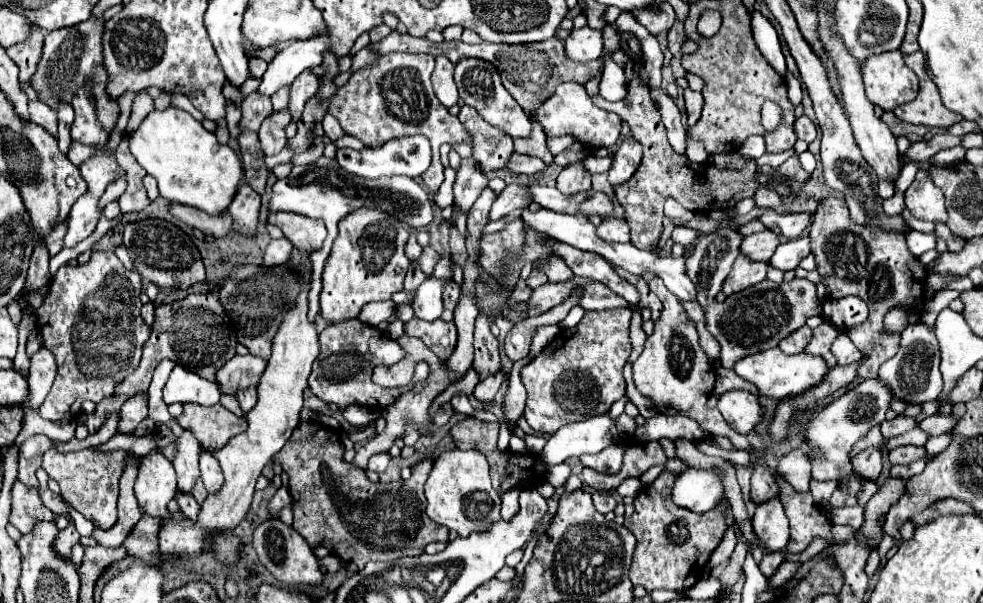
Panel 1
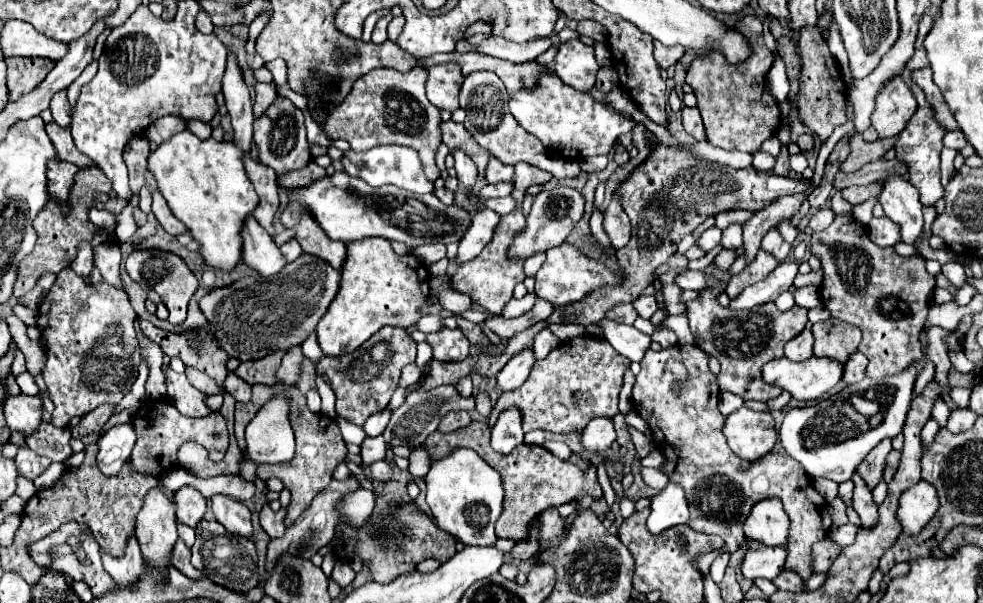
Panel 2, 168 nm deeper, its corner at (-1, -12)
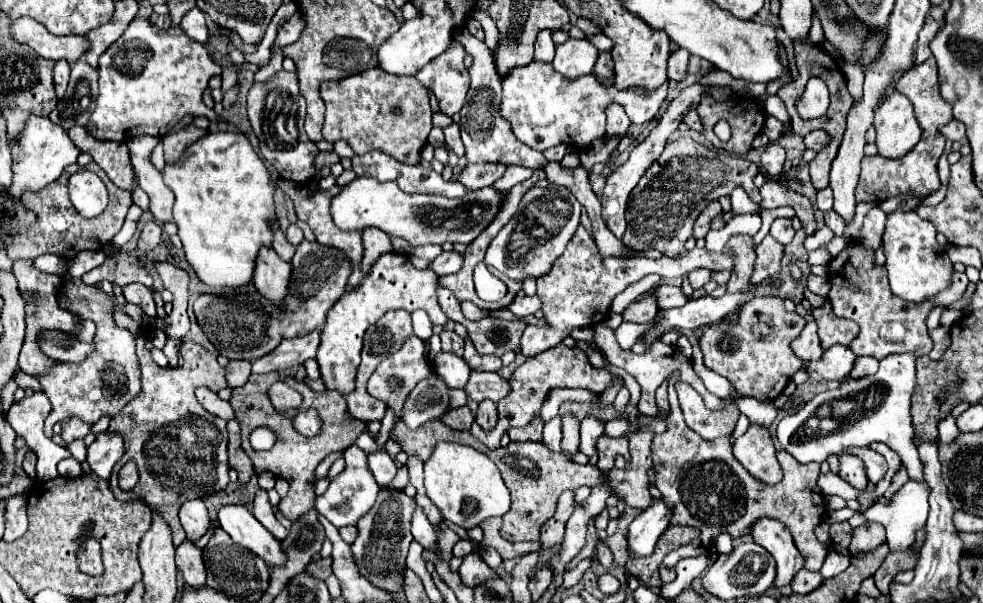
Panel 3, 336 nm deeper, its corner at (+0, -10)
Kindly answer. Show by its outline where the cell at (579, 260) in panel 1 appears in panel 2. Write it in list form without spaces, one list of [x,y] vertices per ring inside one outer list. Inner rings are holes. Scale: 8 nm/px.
[[[640,295],[636,301],[632,301],[632,307],[636,309],[636,313],[644,319],[650,319],[656,311],[656,299],[654,295],[652,297],[646,297],[646,295]]]

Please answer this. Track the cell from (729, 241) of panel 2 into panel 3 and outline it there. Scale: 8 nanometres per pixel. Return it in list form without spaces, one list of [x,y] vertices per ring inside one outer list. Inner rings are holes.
[[[583,225],[577,227],[573,239],[567,243],[565,253],[555,261],[553,269],[549,275],[537,279],[537,295],[543,303],[543,315],[545,315],[545,327],[541,325],[529,325],[521,337],[521,353],[525,357],[535,357],[541,351],[559,345],[565,337],[569,337],[569,333],[579,327],[593,327],[597,323],[601,323],[609,311],[611,311],[611,301],[617,293],[621,293],[627,285],[639,281],[641,277],[649,275],[649,273],[657,273],[665,279],[679,279],[683,275],[687,275],[689,271],[697,269],[697,267],[705,267],[711,271],[719,271],[719,269],[727,269],[733,271],[733,255],[709,255],[705,249],[695,247],[693,251],[687,251],[687,255],[683,255],[681,259],[649,259],[649,257],[635,257],[635,259],[611,259],[611,257],[603,257],[599,255],[591,235],[585,231]]]

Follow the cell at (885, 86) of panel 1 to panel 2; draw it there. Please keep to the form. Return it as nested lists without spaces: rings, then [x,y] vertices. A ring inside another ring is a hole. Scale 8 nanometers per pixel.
[[[902,75],[892,77],[876,97],[876,109],[872,113],[872,125],[880,137],[898,135],[910,117],[916,113],[916,97],[912,89],[904,83]]]

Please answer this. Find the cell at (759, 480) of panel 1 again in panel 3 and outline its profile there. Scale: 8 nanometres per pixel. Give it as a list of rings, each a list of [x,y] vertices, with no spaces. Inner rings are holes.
[[[759,519],[753,525],[753,539],[757,545],[767,549],[775,563],[775,583],[773,587],[783,587],[789,585],[793,575],[803,567],[803,557],[797,551],[791,533],[785,529],[783,523],[775,519]]]

